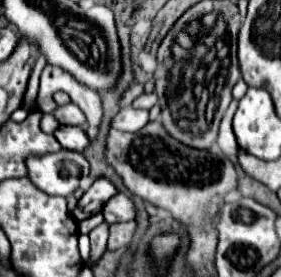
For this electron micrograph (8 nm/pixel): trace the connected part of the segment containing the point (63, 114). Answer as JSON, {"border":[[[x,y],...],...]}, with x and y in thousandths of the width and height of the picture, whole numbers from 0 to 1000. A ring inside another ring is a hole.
{"border":[[[217,379],[189,401],[189,422],[217,444],[217,451],[295,451],[302,444],[302,415],[274,379]]]}

